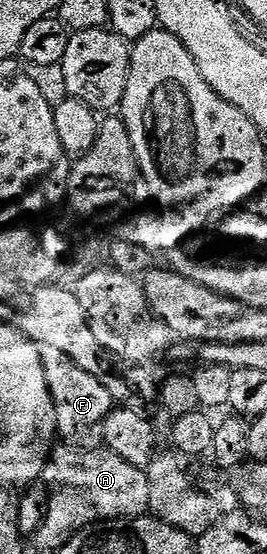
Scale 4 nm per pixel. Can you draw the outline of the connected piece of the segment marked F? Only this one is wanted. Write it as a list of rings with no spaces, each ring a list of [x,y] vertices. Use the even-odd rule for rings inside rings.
[[[46,350],[44,361],[61,441],[66,441],[70,445],[67,447],[74,452],[96,452],[96,444],[104,444],[106,440],[104,424],[116,408],[114,397],[108,388],[104,388],[104,384],[100,384],[100,380],[96,380],[96,376],[88,376],[84,368],[57,350]]]

